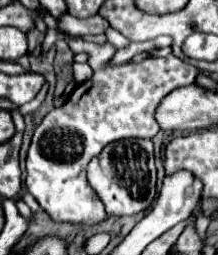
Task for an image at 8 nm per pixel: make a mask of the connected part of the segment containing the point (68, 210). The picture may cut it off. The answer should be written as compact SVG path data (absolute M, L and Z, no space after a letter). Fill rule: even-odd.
M66 35L66 42L74 54L87 51L93 77L85 83L79 83L67 97L65 105L49 111L35 129L27 151L25 183L29 193L39 201L53 221L96 225L108 216L103 203L87 183L87 163L97 157L109 141L123 137L155 137L159 133L159 125L153 117L157 105L173 89L191 85L199 71L175 55L145 59L137 65L123 63L117 67L105 67L105 63L115 55L115 47L111 43L95 45L81 37Z

